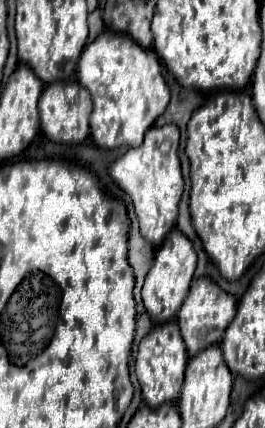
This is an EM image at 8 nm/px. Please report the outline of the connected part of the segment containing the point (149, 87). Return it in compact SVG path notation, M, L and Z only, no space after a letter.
M106 30L84 48L78 62L78 82L92 94L94 110L90 116L90 132L96 146L130 148L142 144L146 130L170 102L170 90L160 72L156 52L138 46L126 34Z

